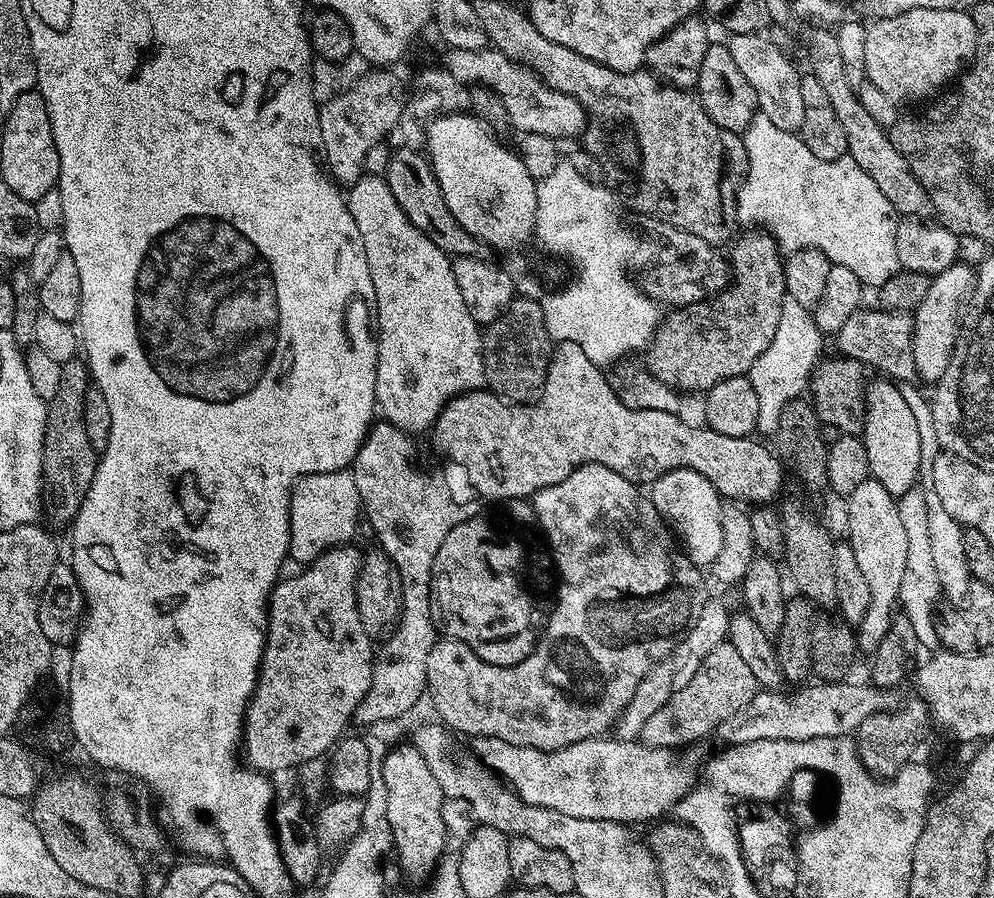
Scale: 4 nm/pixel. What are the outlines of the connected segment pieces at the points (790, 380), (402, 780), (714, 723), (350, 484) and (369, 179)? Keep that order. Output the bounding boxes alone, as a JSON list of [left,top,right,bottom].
[[748,293,823,435],[379,742,449,877],[640,642,758,750],[288,468,362,566],[346,176,487,434]]

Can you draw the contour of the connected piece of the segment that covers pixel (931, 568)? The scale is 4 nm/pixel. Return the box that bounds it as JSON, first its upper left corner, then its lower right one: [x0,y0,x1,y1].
[897,488,941,652]

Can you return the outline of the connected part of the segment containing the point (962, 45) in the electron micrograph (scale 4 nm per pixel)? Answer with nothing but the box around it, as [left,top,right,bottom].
[864,8,976,102]

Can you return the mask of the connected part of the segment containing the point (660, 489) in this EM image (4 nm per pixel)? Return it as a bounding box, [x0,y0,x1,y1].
[650,468,724,566]

